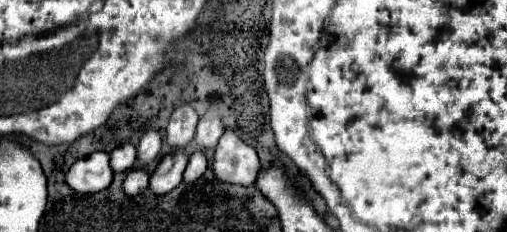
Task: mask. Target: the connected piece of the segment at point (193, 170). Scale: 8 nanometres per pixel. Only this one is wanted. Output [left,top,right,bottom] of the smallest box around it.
[183,151,207,183]

